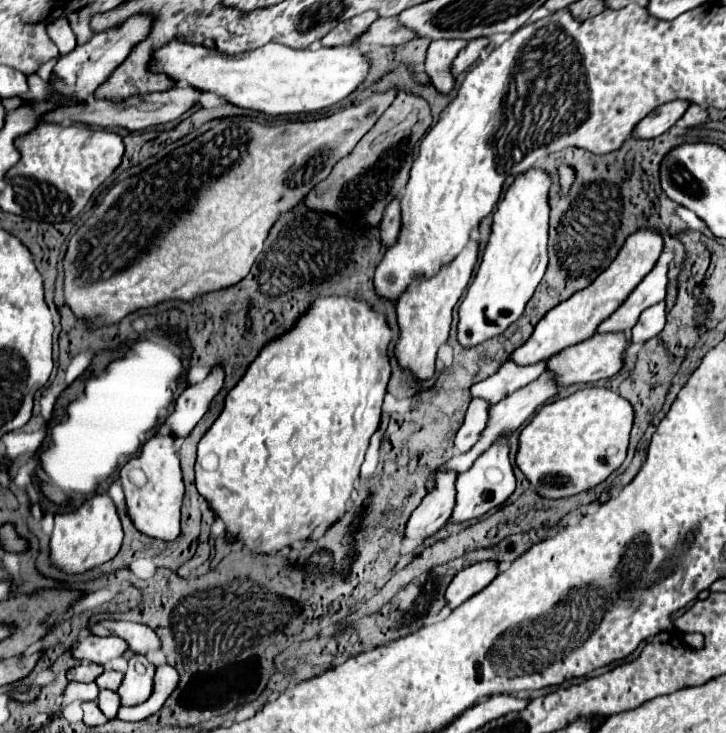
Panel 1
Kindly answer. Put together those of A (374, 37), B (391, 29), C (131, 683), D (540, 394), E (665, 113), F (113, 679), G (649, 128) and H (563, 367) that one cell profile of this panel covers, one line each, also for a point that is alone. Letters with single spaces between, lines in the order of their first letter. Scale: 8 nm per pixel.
A B
C
D
E G
F
H

